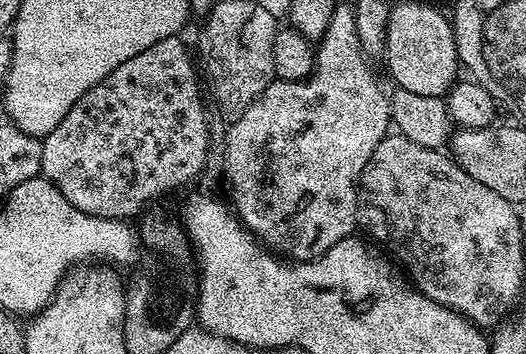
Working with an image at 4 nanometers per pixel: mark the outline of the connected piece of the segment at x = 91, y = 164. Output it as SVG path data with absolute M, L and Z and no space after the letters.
M182 36L166 37L161 39L161 43L153 43L153 47L145 47L145 51L141 51L141 55L133 55L133 59L125 59L125 63L121 63L121 67L117 67L117 71L113 71L108 77L101 79L101 83L97 83L89 91L85 91L85 95L81 95L81 99L77 99L77 103L73 103L69 115L65 115L65 119L61 119L61 123L57 123L57 127L53 127L53 131L49 131L47 136L42 138L42 176L46 177L48 181L52 181L57 187L57 191L61 191L61 195L65 195L65 199L69 199L69 203L73 203L73 207L77 207L77 211L90 217L108 217L111 221L132 219L131 217L135 216L138 218L152 204L150 201L154 197L159 197L162 193L177 188L178 185L189 184L206 167L207 109L203 106L203 93L199 90L201 77L197 72L192 50L191 53L187 50L187 45L183 40Z

